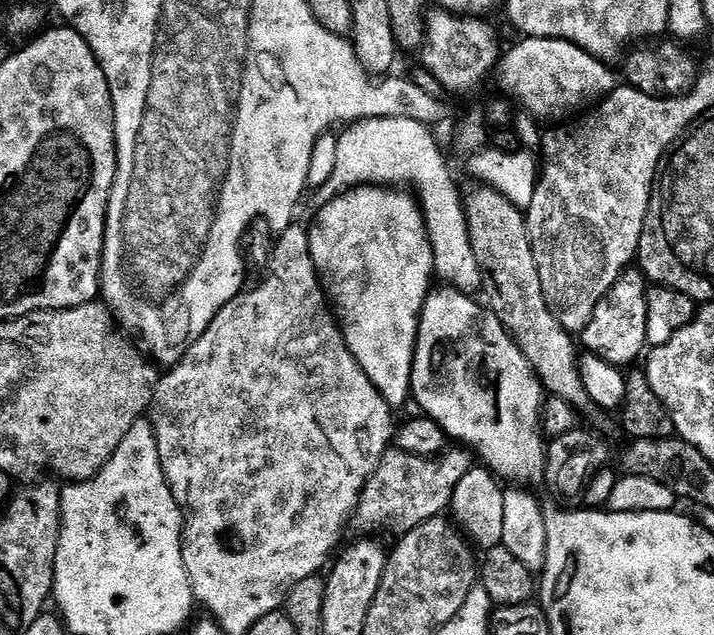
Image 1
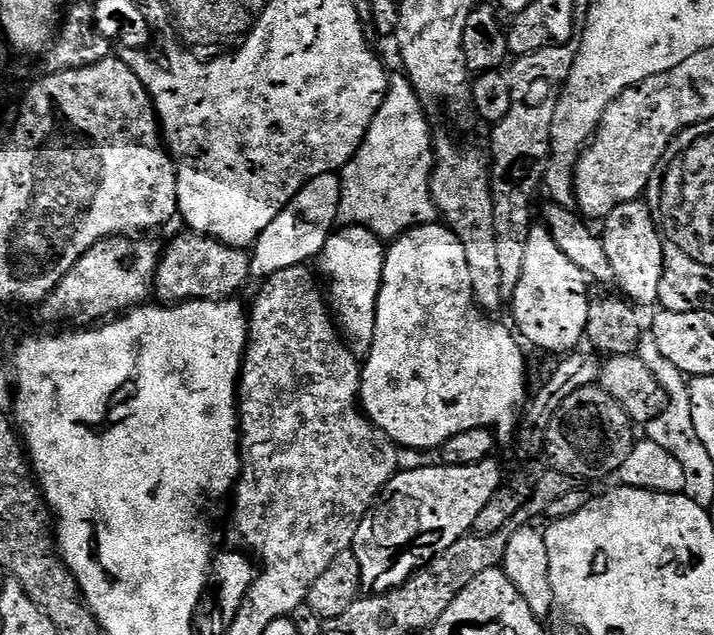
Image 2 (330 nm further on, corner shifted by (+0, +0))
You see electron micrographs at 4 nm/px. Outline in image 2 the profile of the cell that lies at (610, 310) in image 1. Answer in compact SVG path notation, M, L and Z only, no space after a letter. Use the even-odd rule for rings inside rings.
M639 199L620 204L602 224L604 249L606 258L609 259L615 287L620 287L619 291L636 306L655 305L659 301L664 269L664 242L658 220L653 209L651 212L644 203L643 199Z

